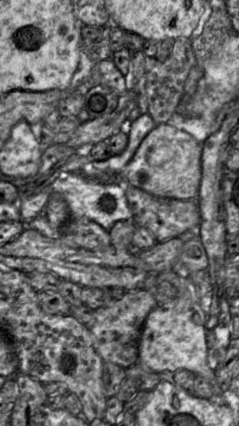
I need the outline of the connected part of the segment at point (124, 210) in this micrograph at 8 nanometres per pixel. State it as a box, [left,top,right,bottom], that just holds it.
[51,172,132,232]

